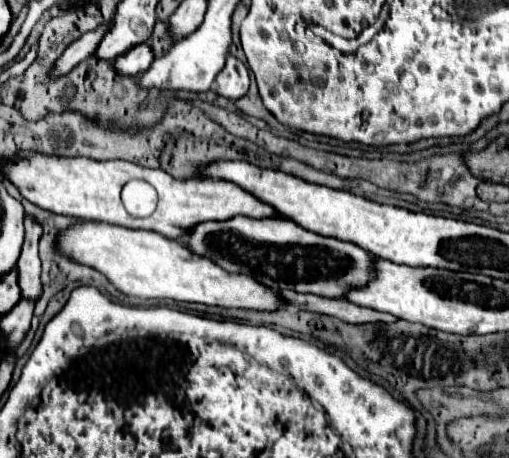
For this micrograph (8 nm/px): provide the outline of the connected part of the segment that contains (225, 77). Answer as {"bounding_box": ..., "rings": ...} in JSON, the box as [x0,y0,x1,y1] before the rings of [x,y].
{"bounding_box":[215,61,249,99],"rings":[[[227,61],[215,77],[215,93],[227,99],[239,99],[249,89],[249,71],[241,61]]]}

